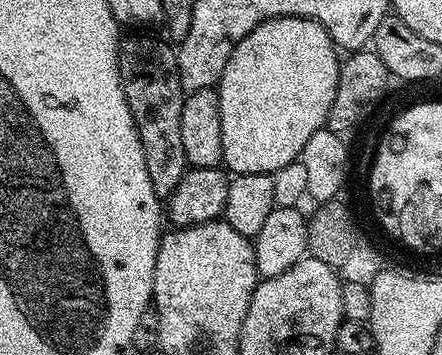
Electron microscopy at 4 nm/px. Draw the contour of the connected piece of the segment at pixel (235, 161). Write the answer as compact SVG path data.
M296 16L271 18L255 26L247 38L233 45L231 58L227 58L227 66L221 75L219 95L224 167L239 176L264 172L274 174L281 167L296 161L311 134L326 127L331 102L335 102L340 69L338 49L319 22Z

